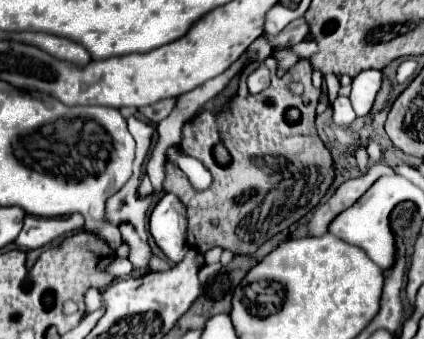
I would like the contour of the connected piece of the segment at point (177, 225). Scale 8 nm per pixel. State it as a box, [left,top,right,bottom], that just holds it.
[152,194,186,262]

